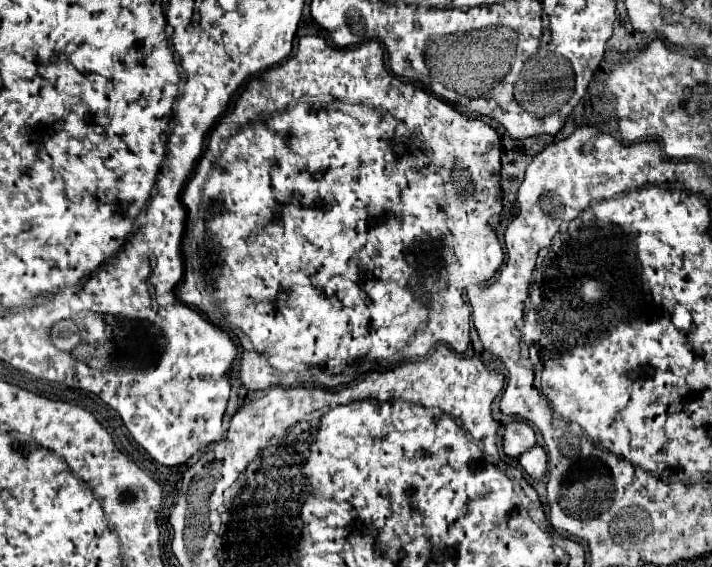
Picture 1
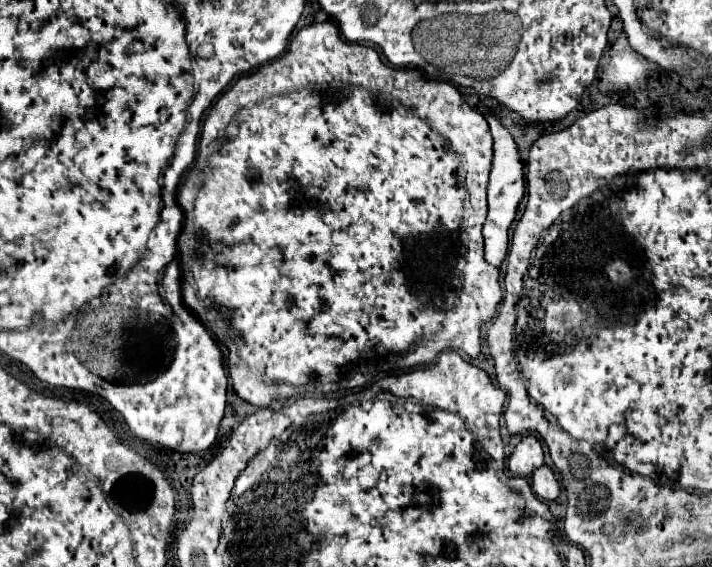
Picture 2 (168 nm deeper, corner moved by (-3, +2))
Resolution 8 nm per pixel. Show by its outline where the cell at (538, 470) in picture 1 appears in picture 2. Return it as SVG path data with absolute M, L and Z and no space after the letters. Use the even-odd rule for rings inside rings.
M541 465L537 467L537 471L533 471L531 475L531 487L535 491L537 497L543 497L547 501L551 499L557 499L559 493L561 493L561 487L559 487L559 481L555 479L553 471L549 465Z

